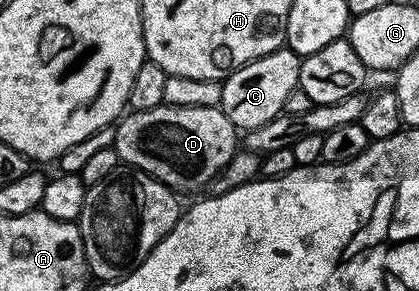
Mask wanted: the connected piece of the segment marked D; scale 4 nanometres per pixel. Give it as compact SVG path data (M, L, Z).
M164 104L148 110L131 110L126 116L120 117L115 126L113 149L119 153L120 163L137 170L144 170L146 174L170 186L176 192L202 191L235 155L237 149L235 134L237 135L237 127L227 119L225 112L219 106L181 108Z

